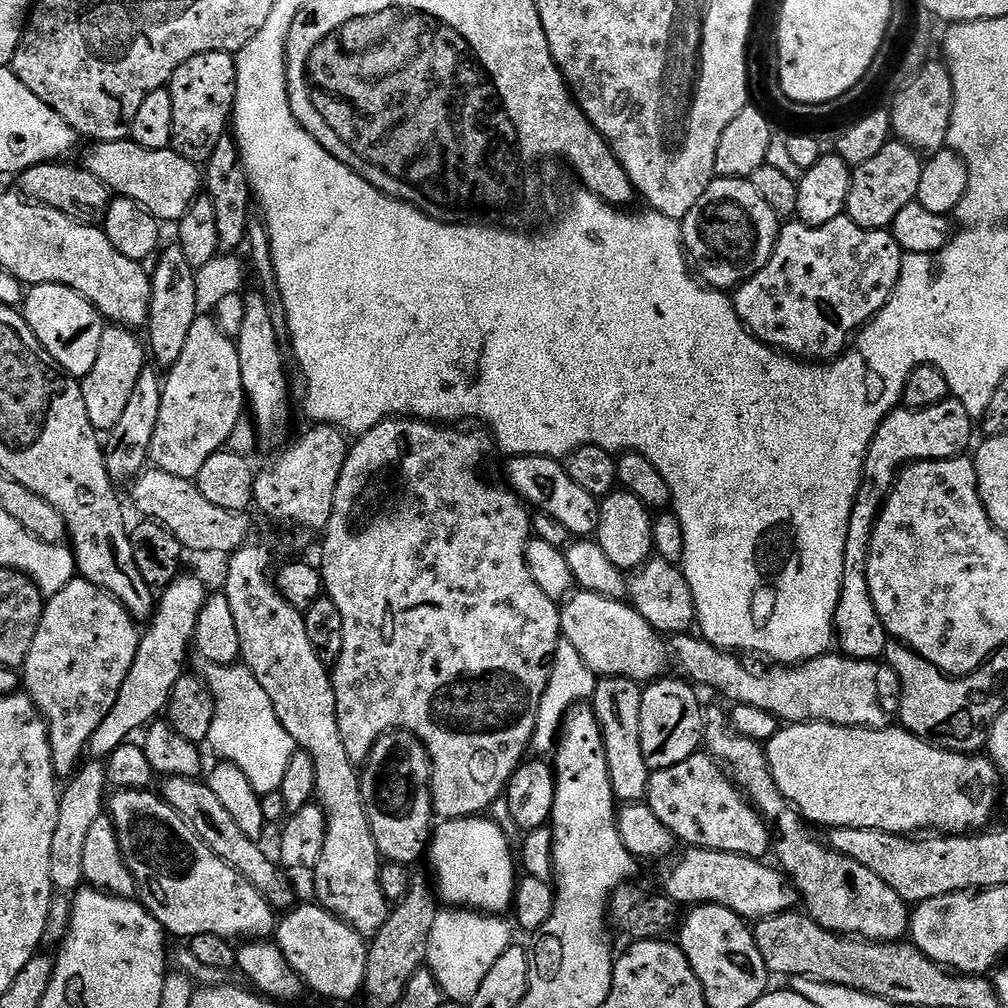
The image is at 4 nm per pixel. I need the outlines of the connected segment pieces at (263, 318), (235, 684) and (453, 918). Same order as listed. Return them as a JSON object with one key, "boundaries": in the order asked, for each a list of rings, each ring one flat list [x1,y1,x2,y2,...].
{"boundaries":[[[260,294,244,296,246,319,242,334,235,337,238,362,242,362,242,386,250,416,256,419,256,432,276,444,288,432,288,376,284,373,286,352,280,348,266,302]],[[201,655,195,660,195,675,203,680,214,698,214,722,210,722,207,747,212,747,223,763,238,766,260,796,279,792,290,758,298,749,286,726,278,720,278,714,274,714,274,702,270,702,258,678,242,662,215,664]],[[448,906,437,911,434,930,430,930,426,966,434,978,438,978,438,986,444,993,445,1001,452,1003,453,1000,460,1006,467,1006,474,994,478,994,494,962,498,962,498,958,502,958,502,954,513,947,513,925,508,925,504,919,500,914,485,914,459,906]]]}

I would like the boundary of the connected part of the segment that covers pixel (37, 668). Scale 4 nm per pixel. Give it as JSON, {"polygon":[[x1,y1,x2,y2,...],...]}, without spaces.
{"polygon":[[83,578,72,580,45,603,38,634,34,634,30,654,22,665,22,688,48,721,48,737,52,743,52,761,57,777,68,778,77,771,80,755,85,755,89,738,106,718,110,706,118,702,118,690,122,690,122,682,126,682,126,674,132,665,134,641,138,636,132,627,133,618,122,601,109,592,101,592]]}

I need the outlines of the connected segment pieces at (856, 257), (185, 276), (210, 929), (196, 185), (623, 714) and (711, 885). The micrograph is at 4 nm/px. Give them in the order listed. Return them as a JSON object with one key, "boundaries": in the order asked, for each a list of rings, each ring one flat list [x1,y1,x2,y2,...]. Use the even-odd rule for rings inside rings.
{"boundaries":[[[847,214,834,218,834,222,826,222,821,228,812,228,809,224,788,222,781,227,780,237,776,240,776,248,772,252,770,262,754,278,747,280,734,292,734,303,740,320,747,326,749,332,764,344,785,354,791,354,805,362,831,362,844,355,854,334,859,333,869,322,876,320,880,312,889,304,900,282,900,272,903,270,905,252,898,246,891,231,881,230,871,232,868,228,858,226]],[[165,247,155,261,156,269,151,269,152,298,150,300,150,315,146,325,146,344,152,356,161,369,171,370,182,355,186,346,186,337,190,335,190,326,194,326,199,313,197,295,195,293,195,276,197,269,186,262,186,254,180,247]],[[116,790,111,793,110,799,106,804,107,815,112,817,112,824,116,828,118,834,118,842,122,850,122,858,126,862,126,866,130,870,130,874,134,874,134,882,136,883,136,890,138,899,145,908,148,909,149,914,160,923,165,933,169,937,185,936,191,938,198,934,218,934,219,936,227,936,229,938,237,938,236,936,244,936,245,941,249,940,267,940,276,931,278,923,277,913,274,911,271,904,268,903,263,894,254,886,250,886,250,882,246,882,246,878,242,878,242,874,238,874,238,870,234,870,222,858,218,858,218,854,214,854,214,850,210,850,210,846,206,846,198,838,198,834,192,829,185,820,177,814,176,811,169,804,165,802,155,791,145,790,139,792,138,790]],[[129,138,126,140,105,140,92,146,88,157,82,160,94,178,98,178,117,197,133,200,151,216,161,222,179,222,192,208,193,202,202,192,202,172,182,154,166,150,146,150]],[[606,676,597,683,590,707,604,735,606,760,610,762,610,782,617,801,635,804,648,795,646,758,642,758,642,688,624,676]],[[691,846,685,847,683,851,665,870,662,888,663,895,672,899,677,906,717,904,738,914,746,922,765,920,783,912,791,912,797,907,798,893,792,881,779,867,771,863,764,864,768,862,763,859]]]}

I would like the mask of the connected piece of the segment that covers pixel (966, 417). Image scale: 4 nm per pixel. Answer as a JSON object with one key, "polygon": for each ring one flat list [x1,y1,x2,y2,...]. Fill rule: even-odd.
{"polygon":[[955,398,943,400,938,406,929,408,906,408,897,406,878,426,874,438,868,447,864,459,864,469,860,475,860,489,856,492,856,501,848,519,848,533,846,534,846,550,844,551,844,577,840,587,840,601,836,607,836,622,834,636,838,641,839,651,851,660,879,661,888,651,890,637,884,628,882,618,878,618,878,610,874,606,874,598,870,598,868,585,868,559,872,535,876,529,876,520,880,517,880,509,892,492,896,484,896,477,910,464,917,464,920,460,955,460,957,456,965,455,969,450,968,443,972,440,972,424,974,417,962,406,962,402]]}

